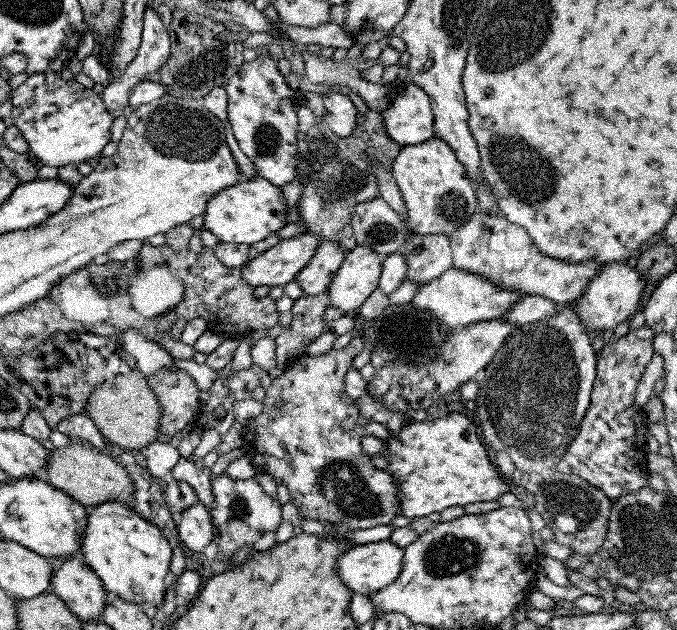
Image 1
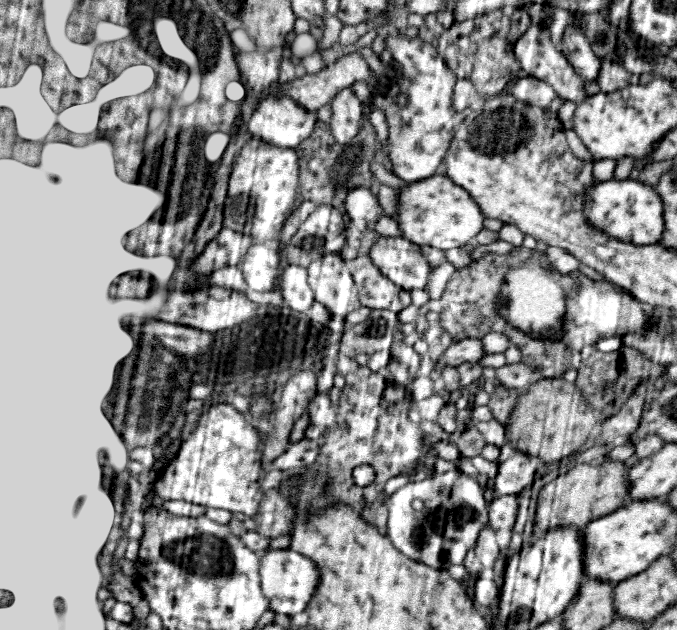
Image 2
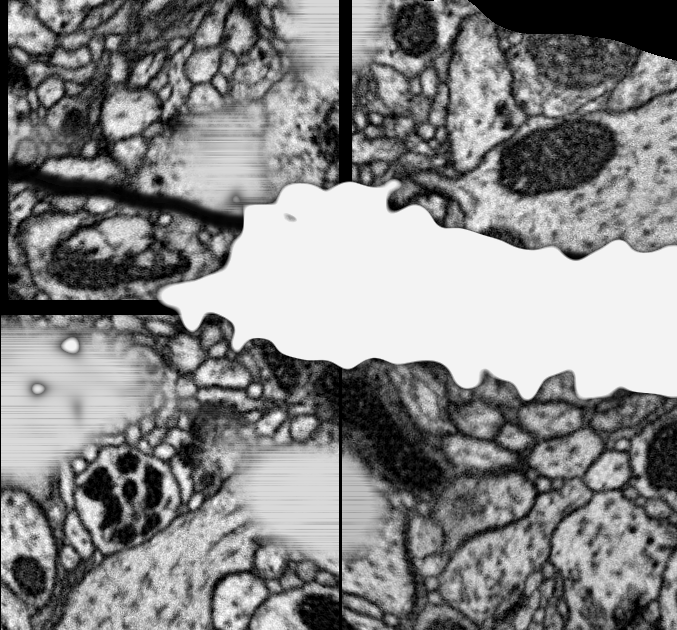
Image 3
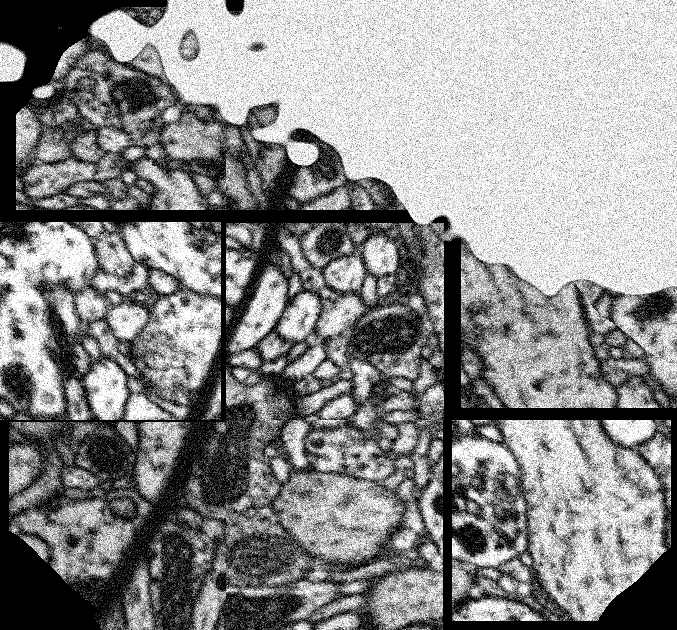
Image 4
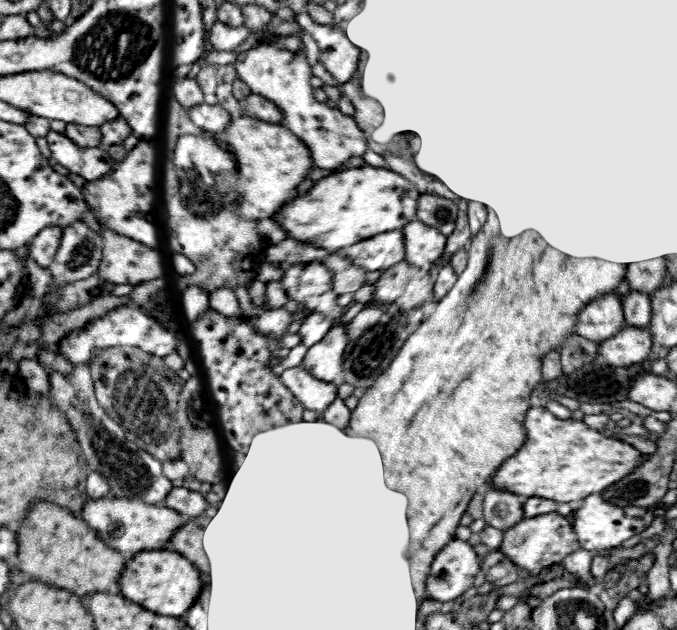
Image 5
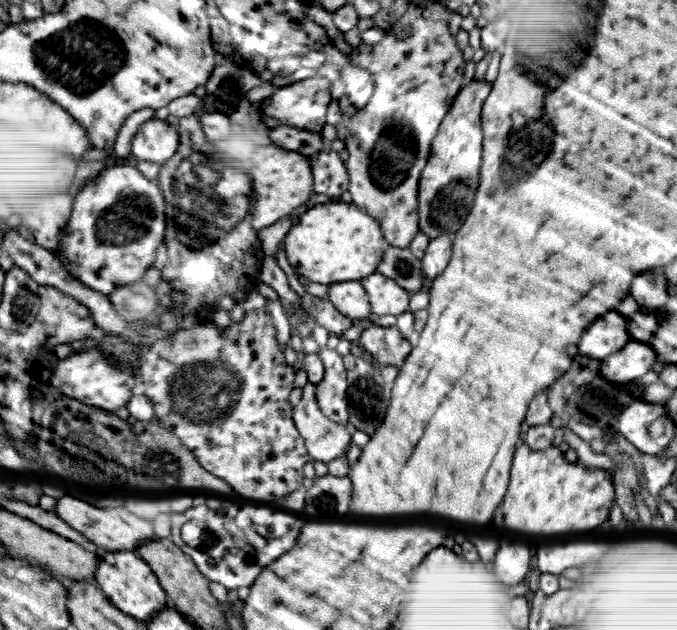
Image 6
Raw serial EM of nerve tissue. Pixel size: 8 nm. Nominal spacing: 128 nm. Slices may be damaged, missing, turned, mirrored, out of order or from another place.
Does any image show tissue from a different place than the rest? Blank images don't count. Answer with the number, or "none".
none

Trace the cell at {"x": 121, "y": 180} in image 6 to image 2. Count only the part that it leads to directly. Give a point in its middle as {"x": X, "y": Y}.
{"x": 624, "y": 209}

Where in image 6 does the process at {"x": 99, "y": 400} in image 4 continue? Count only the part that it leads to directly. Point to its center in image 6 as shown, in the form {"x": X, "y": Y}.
{"x": 157, "y": 142}

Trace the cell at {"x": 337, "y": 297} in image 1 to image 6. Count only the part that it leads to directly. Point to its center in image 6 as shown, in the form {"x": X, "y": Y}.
{"x": 385, "y": 296}

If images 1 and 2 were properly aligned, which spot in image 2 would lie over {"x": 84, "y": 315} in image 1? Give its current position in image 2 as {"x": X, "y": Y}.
{"x": 603, "y": 321}

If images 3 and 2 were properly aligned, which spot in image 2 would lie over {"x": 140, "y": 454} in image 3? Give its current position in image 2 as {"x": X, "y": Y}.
{"x": 439, "y": 473}

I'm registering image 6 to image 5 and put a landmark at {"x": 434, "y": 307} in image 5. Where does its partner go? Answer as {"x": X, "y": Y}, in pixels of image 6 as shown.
{"x": 405, "y": 357}

